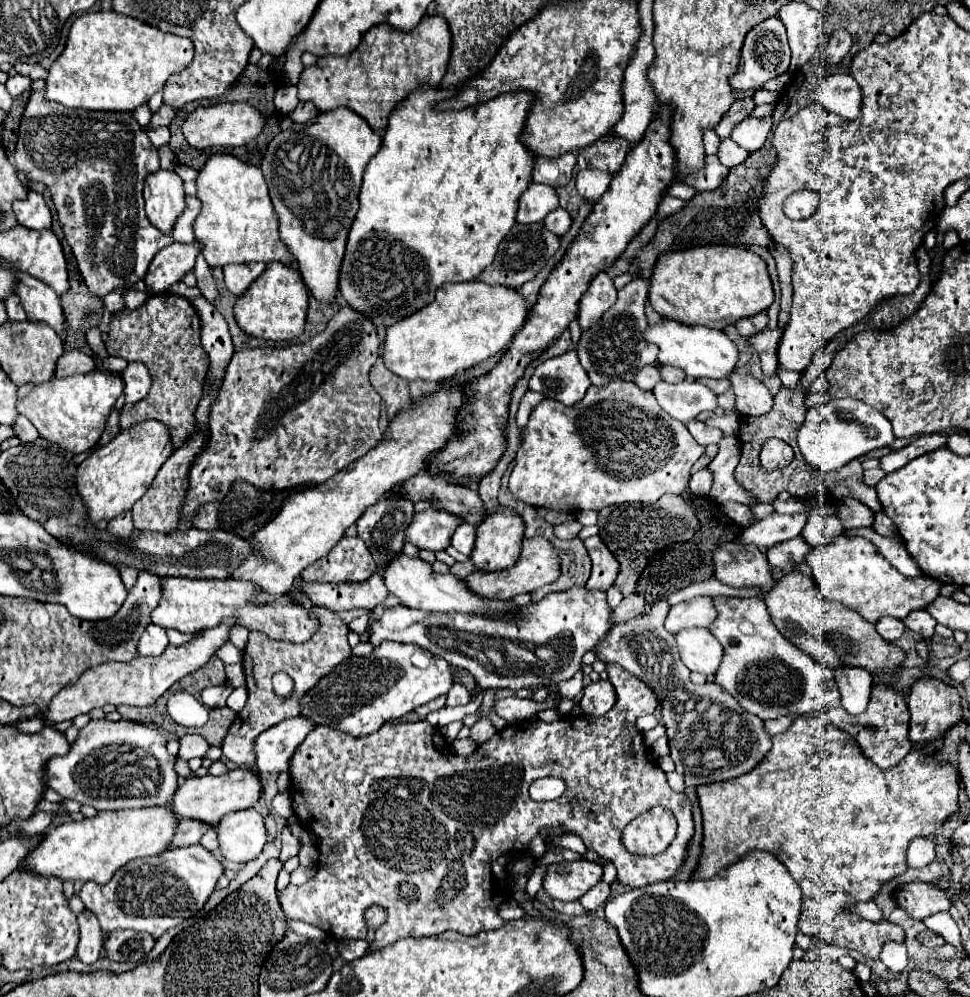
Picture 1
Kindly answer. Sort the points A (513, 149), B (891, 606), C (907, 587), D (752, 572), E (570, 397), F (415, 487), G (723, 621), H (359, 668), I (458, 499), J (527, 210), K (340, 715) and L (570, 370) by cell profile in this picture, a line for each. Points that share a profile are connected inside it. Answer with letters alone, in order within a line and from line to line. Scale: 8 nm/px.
A
B C
D
E L
F I
G
H K
J

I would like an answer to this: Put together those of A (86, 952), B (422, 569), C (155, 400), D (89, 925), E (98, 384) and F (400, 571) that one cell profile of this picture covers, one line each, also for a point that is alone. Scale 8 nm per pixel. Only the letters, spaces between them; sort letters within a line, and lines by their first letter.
A D
B F
C
E

